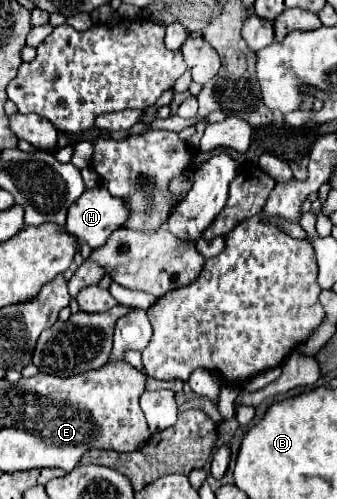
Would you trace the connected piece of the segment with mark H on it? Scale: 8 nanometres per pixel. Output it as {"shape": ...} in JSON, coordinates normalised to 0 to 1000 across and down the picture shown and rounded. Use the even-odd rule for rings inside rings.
{"shape":[[[282,373],[205,413],[193,461],[211,473],[223,473],[240,489],[264,489],[270,497],[294,497],[294,489],[312,489],[312,481],[329,473],[329,465],[341,465],[347,457],[359,457],[377,445],[377,433],[383,433],[383,421],[359,397],[329,393],[312,373]]]}

